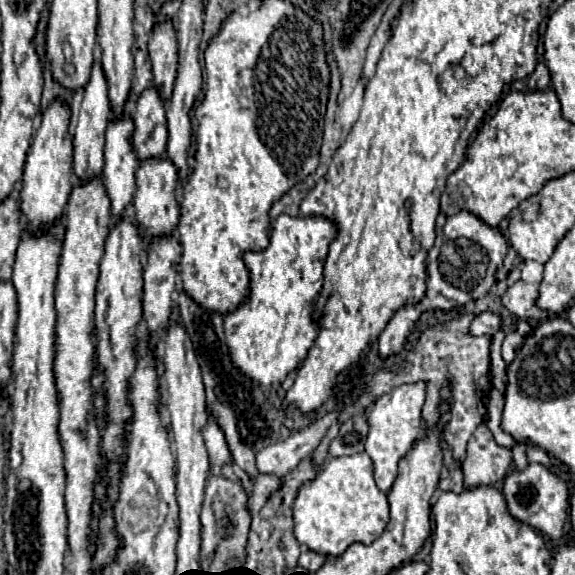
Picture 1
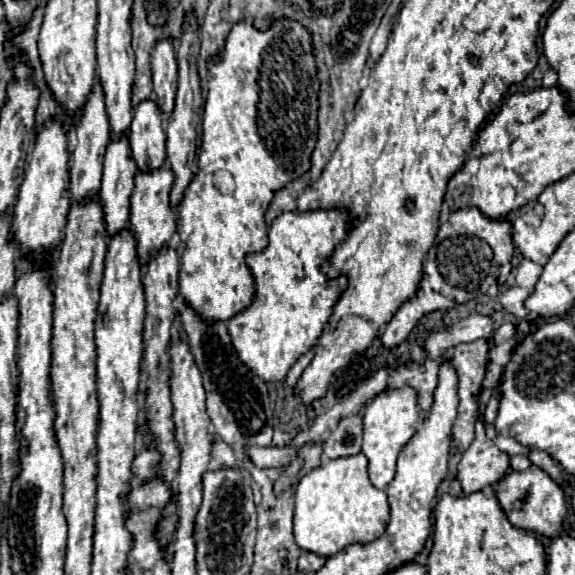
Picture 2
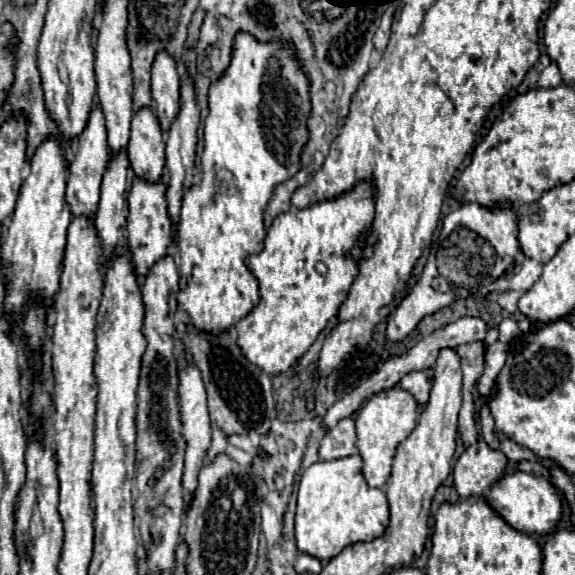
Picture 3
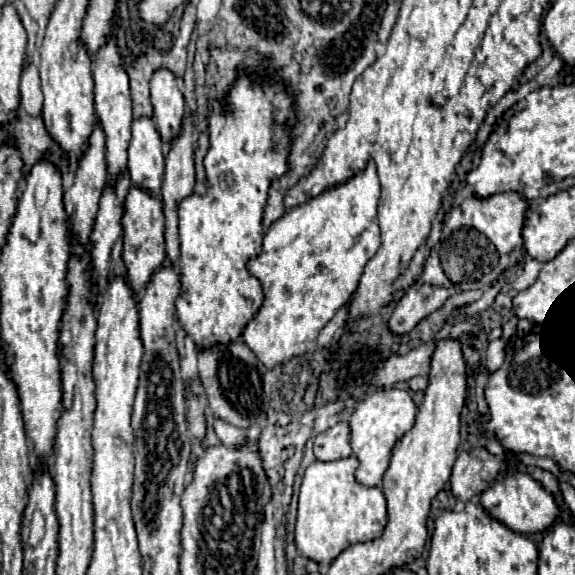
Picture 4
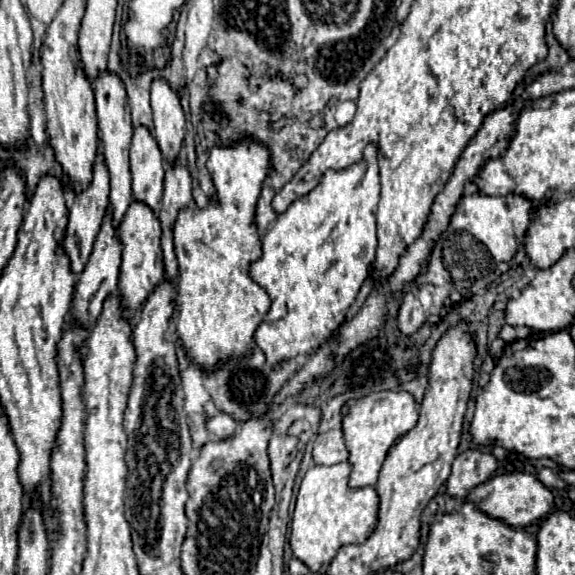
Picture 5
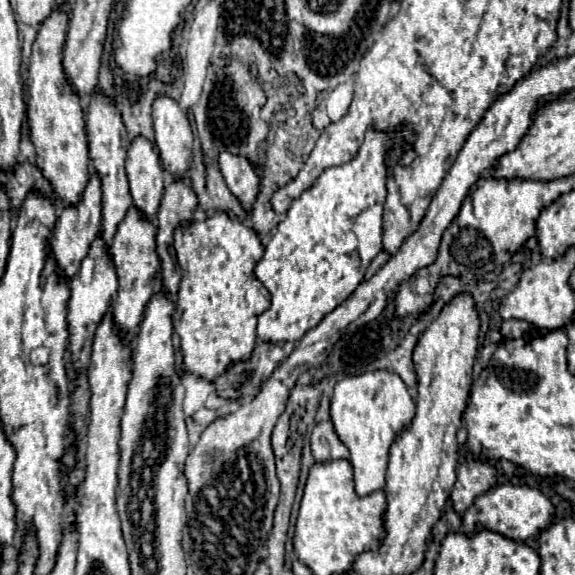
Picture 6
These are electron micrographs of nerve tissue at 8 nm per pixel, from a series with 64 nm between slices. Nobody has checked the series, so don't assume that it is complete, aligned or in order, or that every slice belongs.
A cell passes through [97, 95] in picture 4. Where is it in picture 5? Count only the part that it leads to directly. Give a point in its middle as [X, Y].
[114, 118]

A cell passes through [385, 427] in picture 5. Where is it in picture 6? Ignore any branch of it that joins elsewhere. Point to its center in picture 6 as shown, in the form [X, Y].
[364, 413]

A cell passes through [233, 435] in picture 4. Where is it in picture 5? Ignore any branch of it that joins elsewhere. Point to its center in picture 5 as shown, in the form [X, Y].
[221, 425]

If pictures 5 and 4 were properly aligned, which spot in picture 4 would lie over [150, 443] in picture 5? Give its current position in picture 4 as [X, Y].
[153, 441]

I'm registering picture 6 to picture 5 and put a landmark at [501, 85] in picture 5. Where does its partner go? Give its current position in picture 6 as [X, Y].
[508, 79]

